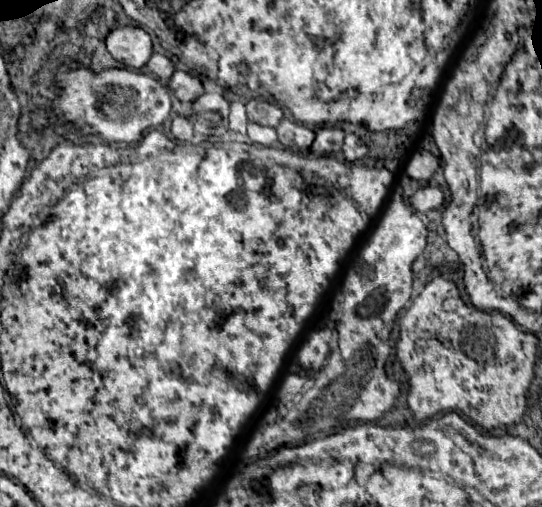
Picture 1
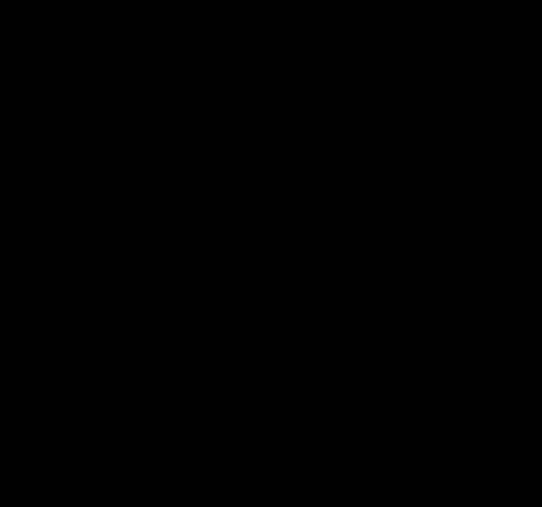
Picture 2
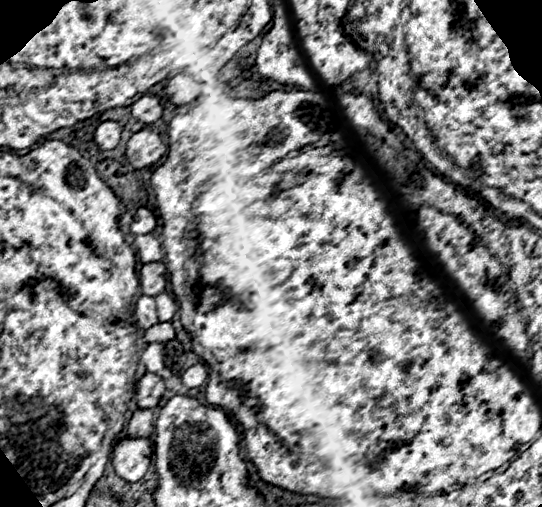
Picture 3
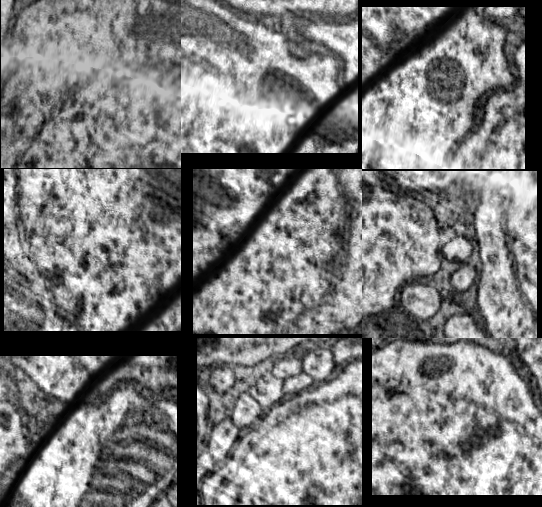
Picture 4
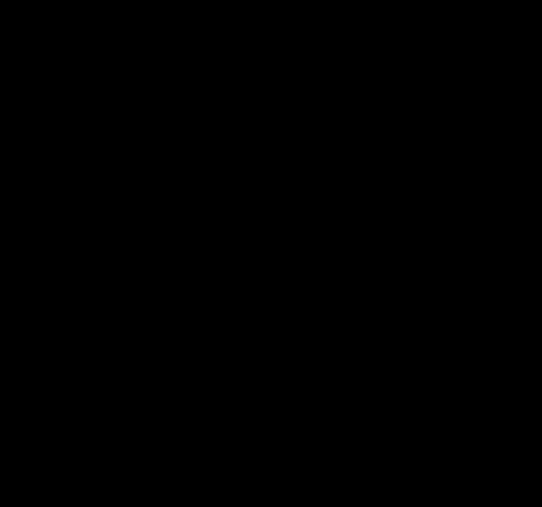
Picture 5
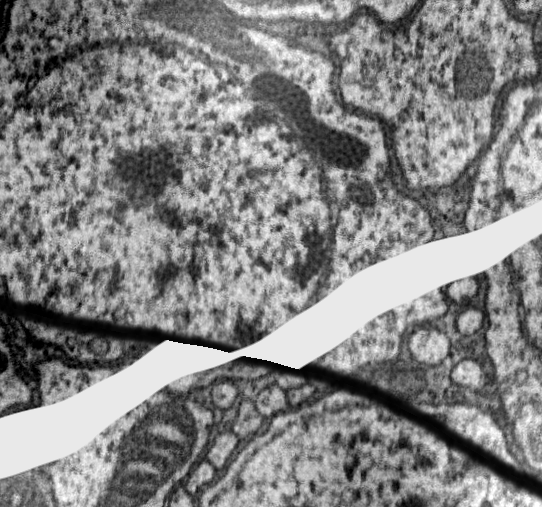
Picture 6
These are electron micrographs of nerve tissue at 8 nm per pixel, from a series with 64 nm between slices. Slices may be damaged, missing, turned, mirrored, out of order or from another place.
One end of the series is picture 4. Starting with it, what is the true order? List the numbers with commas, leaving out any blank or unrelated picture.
4, 6, 3, 1

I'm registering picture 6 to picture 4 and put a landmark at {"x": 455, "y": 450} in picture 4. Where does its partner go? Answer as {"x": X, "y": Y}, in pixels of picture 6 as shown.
{"x": 457, "y": 467}

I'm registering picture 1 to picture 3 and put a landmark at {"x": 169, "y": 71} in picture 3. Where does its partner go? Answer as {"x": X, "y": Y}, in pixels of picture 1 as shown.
{"x": 455, "y": 196}

